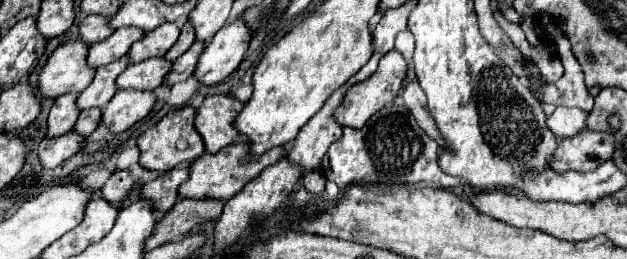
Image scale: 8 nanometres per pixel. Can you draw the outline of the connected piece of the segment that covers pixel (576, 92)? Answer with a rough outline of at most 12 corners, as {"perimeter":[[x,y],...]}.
{"perimeter":[[554,37],[564,75],[538,85],[544,103],[590,111],[594,97],[570,41]]}

